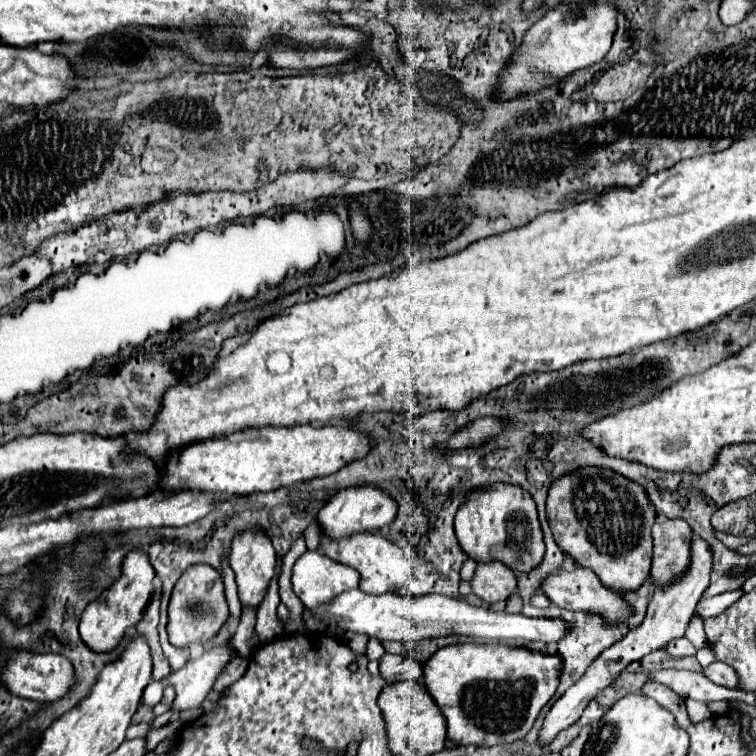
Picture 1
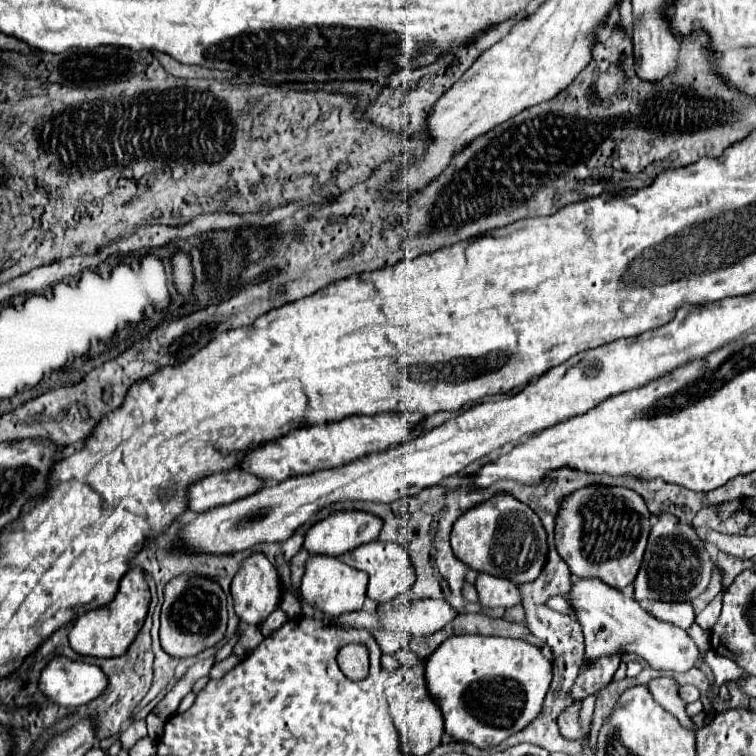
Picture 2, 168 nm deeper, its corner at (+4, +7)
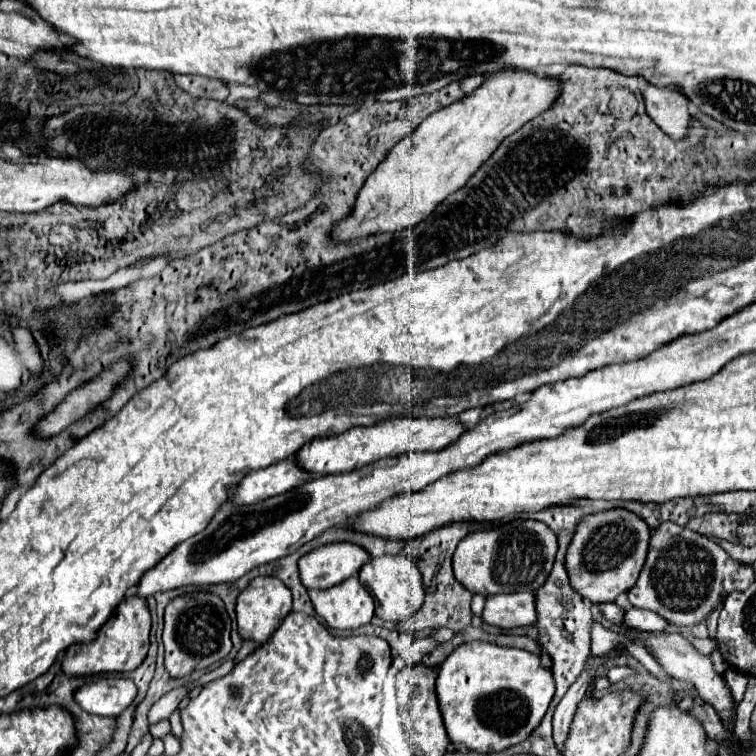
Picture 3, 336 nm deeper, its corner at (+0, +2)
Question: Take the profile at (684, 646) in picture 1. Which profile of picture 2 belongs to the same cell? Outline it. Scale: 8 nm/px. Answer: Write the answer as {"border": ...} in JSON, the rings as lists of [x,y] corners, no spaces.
{"border":[[[576,578],[568,598],[586,638],[584,664],[590,664],[602,656],[638,654],[654,670],[688,672],[698,662],[698,648],[686,630],[656,620],[634,598],[626,598],[620,590],[606,586],[598,578]]]}

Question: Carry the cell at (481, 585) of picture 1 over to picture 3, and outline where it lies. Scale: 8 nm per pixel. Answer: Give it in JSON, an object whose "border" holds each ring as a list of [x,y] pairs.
{"border":[[[520,591],[520,593],[508,593],[508,595],[502,593],[486,597],[482,621],[496,627],[522,627],[536,623],[534,593]]]}

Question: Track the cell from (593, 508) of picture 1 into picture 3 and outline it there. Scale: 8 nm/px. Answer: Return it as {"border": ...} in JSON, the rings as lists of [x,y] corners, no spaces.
{"border":[[[622,507],[584,515],[576,525],[576,533],[566,551],[566,571],[570,585],[592,603],[616,601],[620,593],[626,593],[634,587],[646,561],[650,535],[652,531],[646,521]]]}

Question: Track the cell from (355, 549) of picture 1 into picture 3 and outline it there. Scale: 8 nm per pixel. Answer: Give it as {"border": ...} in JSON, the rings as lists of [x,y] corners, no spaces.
{"border":[[[382,555],[370,559],[360,569],[360,583],[374,595],[376,599],[376,615],[384,621],[404,621],[412,617],[424,603],[424,587],[422,575],[414,563],[414,559],[404,555]]]}

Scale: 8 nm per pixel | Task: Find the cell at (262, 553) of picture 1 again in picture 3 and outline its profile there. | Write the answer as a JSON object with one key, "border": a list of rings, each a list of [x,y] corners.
{"border":[[[256,577],[250,585],[238,595],[236,603],[236,619],[238,631],[242,639],[254,639],[258,643],[266,643],[270,635],[280,627],[284,617],[292,609],[292,593],[278,577]]]}

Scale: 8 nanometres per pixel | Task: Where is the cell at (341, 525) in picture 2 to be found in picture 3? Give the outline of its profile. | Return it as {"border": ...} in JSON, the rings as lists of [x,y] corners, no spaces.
{"border":[[[350,541],[326,543],[298,561],[300,579],[308,589],[328,589],[360,571],[370,561],[370,553]]]}

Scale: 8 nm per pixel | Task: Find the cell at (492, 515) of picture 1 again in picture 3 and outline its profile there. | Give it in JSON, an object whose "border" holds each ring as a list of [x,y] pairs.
{"border":[[[514,519],[494,529],[468,533],[458,543],[452,559],[454,575],[466,589],[486,597],[496,593],[536,591],[550,575],[556,549],[558,541],[550,527],[532,519]]]}

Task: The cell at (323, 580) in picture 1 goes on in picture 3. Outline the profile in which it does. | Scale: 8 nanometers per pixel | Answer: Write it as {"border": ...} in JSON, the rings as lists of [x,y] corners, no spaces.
{"border":[[[358,577],[328,587],[308,591],[316,613],[334,629],[356,629],[374,617],[374,599]]]}

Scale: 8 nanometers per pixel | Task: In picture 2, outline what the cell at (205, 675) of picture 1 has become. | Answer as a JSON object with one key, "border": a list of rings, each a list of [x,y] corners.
{"border":[[[154,714],[146,716],[146,724],[148,724],[148,736],[152,740],[160,740],[164,734],[164,724],[158,724],[158,718]]]}

